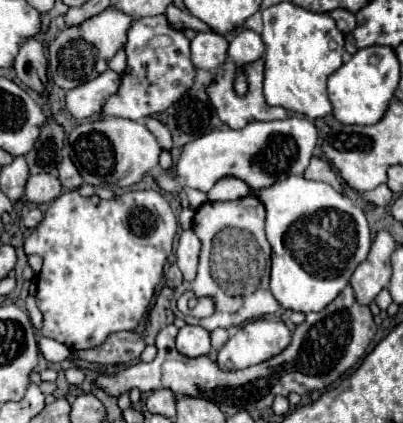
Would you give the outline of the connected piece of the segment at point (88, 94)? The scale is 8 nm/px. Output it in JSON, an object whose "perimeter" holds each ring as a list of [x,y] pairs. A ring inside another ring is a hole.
{"perimeter":[[[107,69],[97,79],[91,79],[87,83],[67,91],[65,103],[67,103],[69,113],[77,119],[87,119],[87,117],[99,115],[105,105],[105,99],[109,99],[109,95],[115,95],[119,85],[121,85],[121,75]]]}

